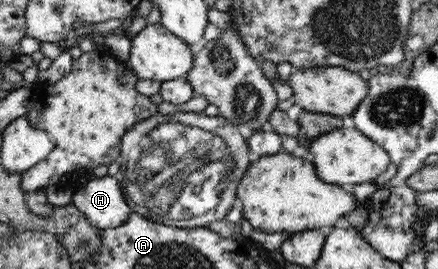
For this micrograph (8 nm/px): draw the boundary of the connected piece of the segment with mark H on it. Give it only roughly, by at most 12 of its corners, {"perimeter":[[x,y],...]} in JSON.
{"perimeter":[[119,176],[94,177],[70,196],[97,230],[132,214]]}

